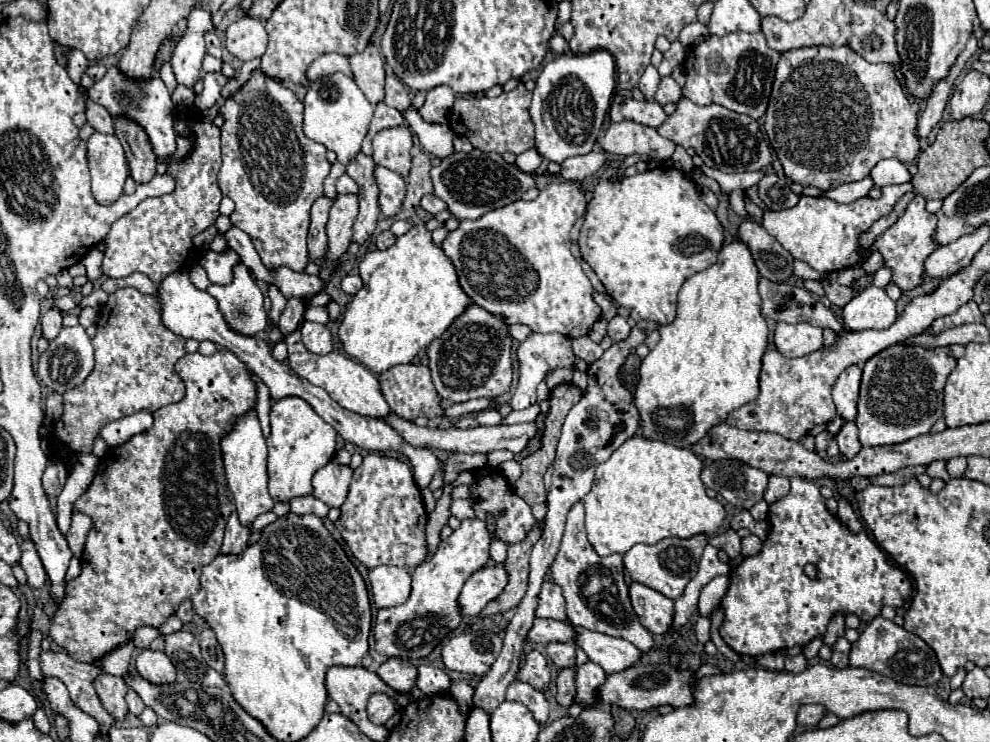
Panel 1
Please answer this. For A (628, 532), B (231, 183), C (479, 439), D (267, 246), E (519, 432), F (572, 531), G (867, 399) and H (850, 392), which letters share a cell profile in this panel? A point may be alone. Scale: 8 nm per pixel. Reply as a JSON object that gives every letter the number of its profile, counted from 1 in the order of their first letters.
{"A":1,"B":2,"C":3,"D":2,"E":3,"F":4,"G":5,"H":6}

